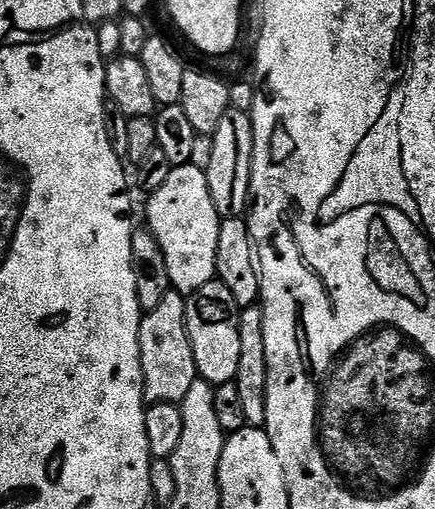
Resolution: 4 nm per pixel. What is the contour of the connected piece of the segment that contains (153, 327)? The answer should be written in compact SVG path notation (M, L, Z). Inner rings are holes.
M169 291L155 306L155 310L144 313L141 317L139 330L139 354L141 355L141 369L145 383L145 399L149 404L176 404L180 405L183 398L187 398L187 390L191 390L193 383L199 379L195 366L195 354L191 350L191 342L185 325L186 297L180 292Z

